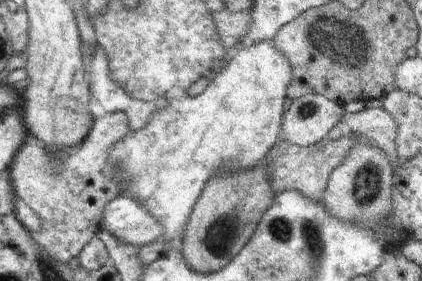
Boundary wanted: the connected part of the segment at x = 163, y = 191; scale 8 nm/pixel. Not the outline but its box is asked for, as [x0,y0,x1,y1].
[109,39,293,246]

